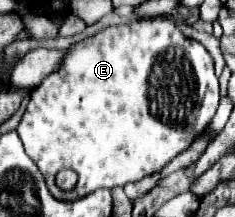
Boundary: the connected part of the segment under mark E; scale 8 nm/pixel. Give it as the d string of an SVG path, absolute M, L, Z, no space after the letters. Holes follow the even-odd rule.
M141 19L141 21L133 21L131 25L113 25L113 27L107 27L103 31L99 31L97 35L91 35L83 41L77 41L73 43L59 69L55 69L53 73L49 73L33 91L31 91L31 99L29 99L29 105L27 105L27 111L23 113L21 117L21 123L17 125L17 133L25 145L25 151L27 155L37 163L37 167L41 169L43 177L47 179L47 187L51 191L51 195L55 195L57 199L67 199L67 201L73 201L73 199L81 199L83 195L89 195L91 191L97 191L97 189L113 189L113 187L121 187L125 183L131 183L131 181L139 181L147 175L153 175L157 171L161 171L175 155L179 155L181 151L185 151L197 135L201 135L205 131L205 127L211 123L215 111L217 111L217 105L219 105L219 81L217 81L217 75L215 75L215 69L213 69L213 57L207 53L207 49L195 41L195 39L189 39L185 37L171 21L167 19ZM151 75L153 75L153 115L151 115L151 107L149 107L149 81L151 81ZM61 169L73 169L77 175L79 175L79 181L73 189L69 191L63 191L57 187L55 183L55 177Z

